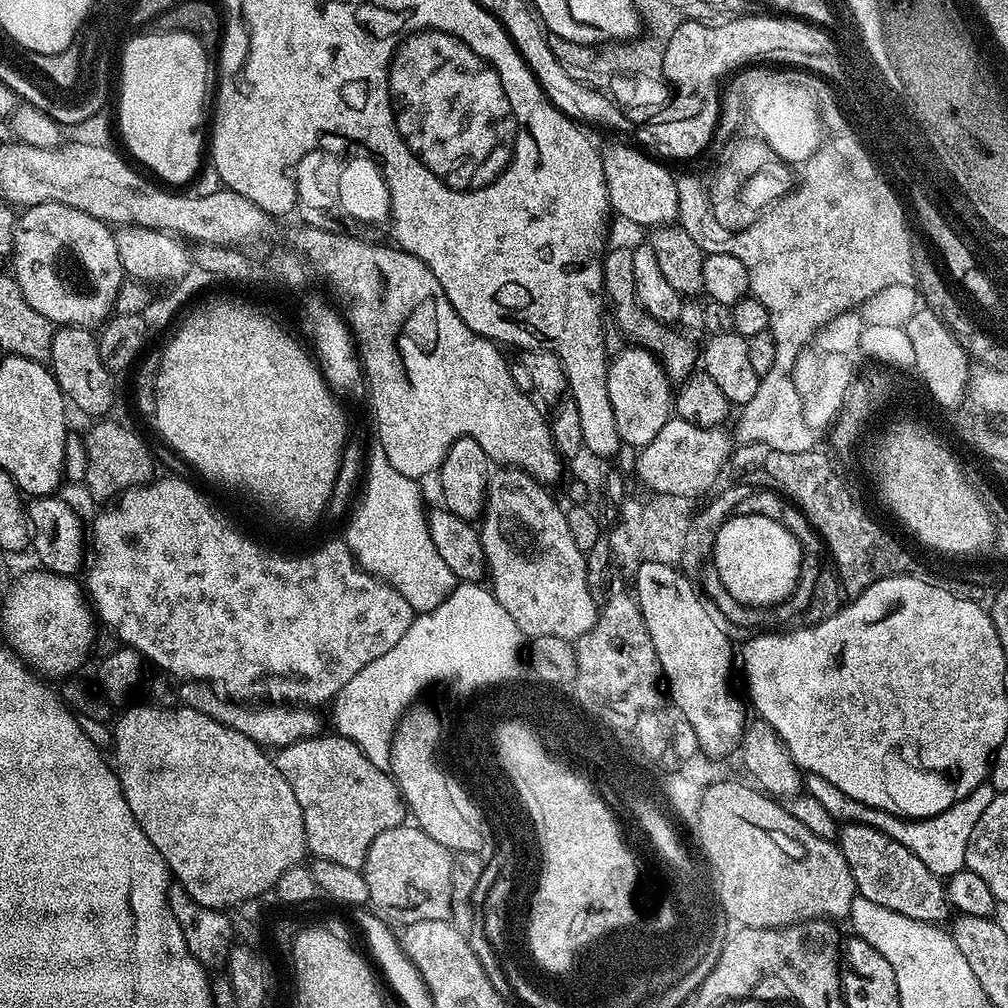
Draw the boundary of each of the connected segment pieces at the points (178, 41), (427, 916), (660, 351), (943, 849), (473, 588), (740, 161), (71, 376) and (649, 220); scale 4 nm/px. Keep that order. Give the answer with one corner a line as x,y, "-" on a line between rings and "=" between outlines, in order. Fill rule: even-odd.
149,32
149,36
136,36
123,45
126,58
124,85
118,93
120,136
128,147
127,155
137,165
145,164
157,181
184,186
180,184
187,185
200,171
200,151
206,148
200,127
204,124
204,99
210,96
207,51
185,32
=
403,824
378,834
367,848
364,867
368,891
368,904
384,920
396,926
405,926
416,922
448,920
452,916
451,874
453,853
435,842
425,831
414,824
=
616,248
605,251
604,254
604,296
610,301
610,316
616,319
620,332
629,336
633,345
647,348
660,359
660,365
664,367
664,373
673,382
682,382
687,376
691,376
698,364
698,348
692,345
691,335
677,330
675,327
661,324
646,314
636,297
634,290
634,270
632,269
632,248
=
813,772
807,773
806,792
807,795
818,798
818,802
822,802
826,810
830,810
830,814
837,822
865,824
894,838
894,842
902,842
902,846
906,846
906,850
910,850
914,858
919,858
925,864
926,870
930,870
939,878
947,878
965,871
964,859
966,858
966,846
970,842
970,834
974,831
978,818
982,818
982,813
990,807
990,802
994,802
994,798
998,795
995,786
990,782
985,782
977,786
966,798
954,802
950,810
942,810
942,814
928,816
924,820
909,820
866,806
842,794
838,786
830,786
826,778
818,778
818,774
=
480,582
457,583
455,590
441,604
434,606
434,610
421,612
413,619
410,630
406,630
406,634
402,634
401,640
392,649
386,650
386,654
381,654
379,658
374,658
374,662
370,662
370,666
362,666
362,670
358,670
358,674
354,674
354,678
350,678
350,682
346,682
346,686
342,686
342,690
330,704
330,709
332,708
332,724
336,727
333,729
350,742
354,742
358,746
358,750
362,750
362,754
366,754
366,758
370,758
370,762
374,762
374,766
387,769
392,762
393,735
401,722
406,705
412,699
412,696
416,695
416,692
419,692
420,689
425,689
428,681
441,677
456,677
456,681
459,681
462,686
475,684
507,685
508,677
513,676
513,673
516,672
516,660
522,656
522,653
516,649
517,641
521,637
522,634
518,630
518,626
514,626
514,618
510,618
510,614
506,614
506,610
502,610
502,606
498,602
498,598
492,593
491,587
485,586
=
744,136
729,146
728,153
724,156
724,164
717,166
716,177
712,180
712,216
716,220
724,220
729,233
746,230
746,226
753,224
757,215
769,204
775,204
777,200
781,200
794,187
793,169
771,149
764,139
752,136
=
60,326
53,331
50,358
47,363
58,382
65,401
91,418
104,418
116,404
116,384
113,373
102,362
96,345
97,337
89,329
=
608,144
600,152
602,170
606,178
609,209
615,215
617,212
622,219
629,220
632,224
641,224
644,230
671,225
675,221
672,219
680,216
682,193
678,187
677,177
675,175
672,177
660,165
663,163
659,159
629,144

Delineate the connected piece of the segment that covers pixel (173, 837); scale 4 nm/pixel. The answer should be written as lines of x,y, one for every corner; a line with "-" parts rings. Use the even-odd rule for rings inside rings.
148,702
141,703
137,708
125,707
121,711
125,712
121,716
119,713
115,717
116,729
112,732
110,760
116,769
116,777
122,786
122,794
130,806
130,814
134,814
138,826
142,826
146,838
150,838
150,842
154,842
154,850
158,850
158,854
162,854
162,858
168,863
169,873
177,883
182,885
192,900
210,909
230,910
232,906
238,904
242,906
250,900
259,899
266,891
269,893
275,887
280,876
288,872
289,869
297,867
307,853
305,822
302,820
301,806
298,803
298,798
294,795
294,790
291,789
282,772
278,770
273,757
261,745
246,738
246,734
218,722
213,716
207,716
199,708
177,706
162,709
153,707

